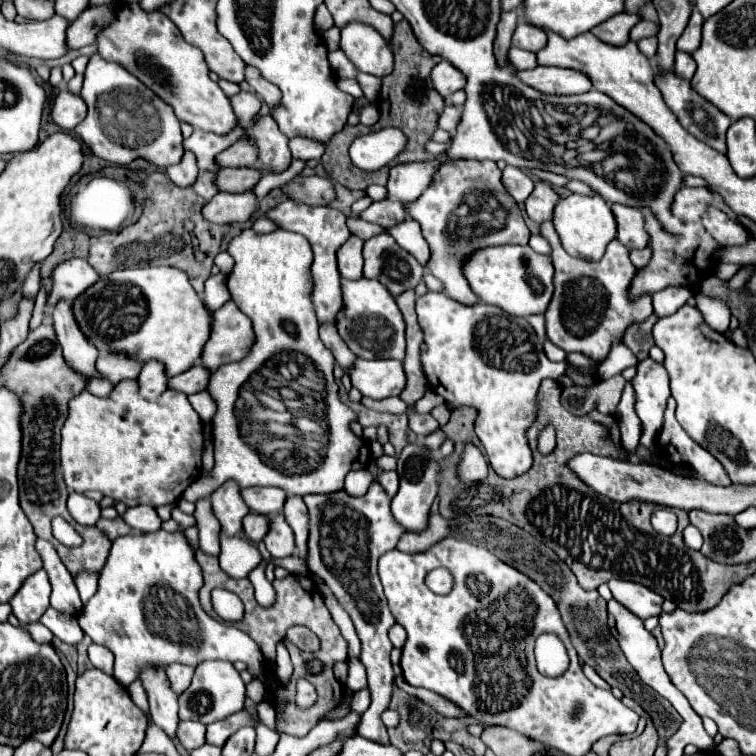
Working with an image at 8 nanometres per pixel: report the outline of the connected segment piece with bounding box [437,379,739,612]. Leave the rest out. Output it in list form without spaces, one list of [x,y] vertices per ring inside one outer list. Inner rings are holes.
[[[544,379],[539,386],[537,392],[537,418],[533,422],[533,426],[527,428],[527,440],[529,440],[529,448],[533,450],[533,466],[521,474],[515,476],[513,480],[503,480],[501,476],[495,476],[493,469],[489,469],[487,478],[479,484],[461,484],[457,480],[457,465],[459,464],[466,442],[472,442],[477,446],[481,446],[479,438],[473,432],[473,424],[477,418],[475,408],[463,406],[463,408],[455,408],[451,410],[451,418],[445,426],[441,426],[441,430],[445,432],[445,436],[454,443],[453,454],[449,458],[439,460],[439,514],[445,518],[453,518],[457,514],[463,512],[475,512],[475,514],[493,514],[499,518],[509,520],[515,526],[521,526],[523,530],[527,530],[529,534],[537,536],[547,548],[551,548],[577,576],[579,586],[585,590],[597,590],[597,586],[609,582],[611,578],[621,578],[621,580],[629,580],[629,582],[639,582],[647,588],[651,588],[653,592],[661,594],[665,600],[673,600],[677,606],[681,606],[681,610],[685,612],[705,612],[707,608],[715,608],[715,604],[723,598],[725,588],[731,588],[737,580],[739,580],[739,570],[737,566],[725,566],[725,564],[717,564],[713,560],[707,560],[701,552],[693,552],[683,544],[681,532],[683,528],[689,524],[687,512],[685,510],[675,510],[677,518],[679,518],[679,528],[673,536],[663,536],[657,534],[651,524],[651,512],[653,508],[657,508],[655,504],[649,502],[611,502],[609,498],[593,492],[589,486],[585,486],[567,466],[565,462],[579,454],[579,452],[591,452],[591,454],[607,454],[611,458],[641,458],[641,462],[647,459],[651,454],[649,448],[639,446],[637,452],[633,456],[629,456],[623,446],[621,446],[621,438],[619,438],[619,426],[617,426],[617,418],[615,416],[605,416],[597,410],[585,414],[585,416],[573,416],[569,414],[561,404],[559,404],[559,394],[562,388],[552,379]],[[545,424],[553,424],[557,430],[557,446],[551,454],[543,456],[537,452],[537,434]]]

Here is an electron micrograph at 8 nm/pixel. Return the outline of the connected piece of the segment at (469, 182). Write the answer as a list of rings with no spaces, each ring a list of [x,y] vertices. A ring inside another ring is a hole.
[[[447,160],[427,192],[407,206],[407,212],[421,224],[423,236],[431,246],[429,272],[445,284],[445,294],[461,304],[475,304],[477,300],[461,274],[463,258],[485,246],[529,242],[529,228],[519,206],[503,188],[501,170],[493,161]]]

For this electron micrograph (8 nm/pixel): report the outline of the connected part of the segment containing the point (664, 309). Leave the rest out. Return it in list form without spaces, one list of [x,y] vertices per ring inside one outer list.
[[[663,288],[659,292],[653,294],[653,310],[659,318],[663,316],[671,316],[673,312],[677,312],[689,298],[693,296],[693,292],[689,288]]]

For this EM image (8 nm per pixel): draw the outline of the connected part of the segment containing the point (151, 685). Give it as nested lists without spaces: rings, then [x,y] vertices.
[[[151,666],[139,672],[139,680],[147,692],[149,714],[151,720],[167,732],[169,738],[175,738],[175,730],[179,724],[177,718],[177,696],[171,692],[167,684],[167,674],[163,666]]]

